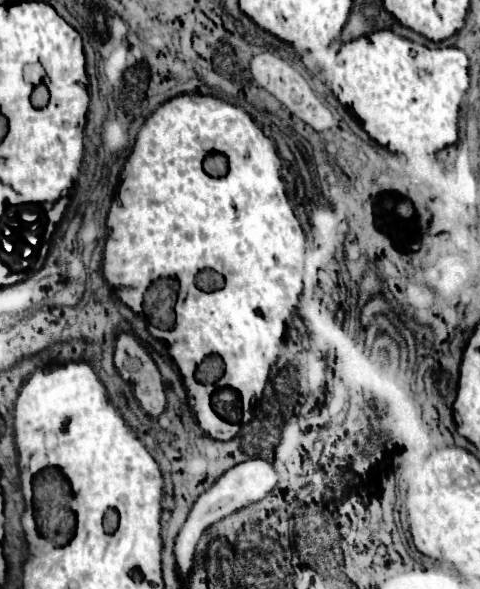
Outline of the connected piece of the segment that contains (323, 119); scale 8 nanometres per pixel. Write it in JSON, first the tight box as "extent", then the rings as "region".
{"extent":[250,51,332,131],"region":[[[266,51],[266,53],[258,53],[252,57],[250,61],[250,69],[252,69],[252,75],[254,79],[258,81],[258,85],[262,85],[268,93],[272,93],[280,103],[284,103],[288,107],[288,111],[292,115],[296,115],[298,119],[302,119],[304,123],[312,125],[316,131],[324,131],[324,129],[330,129],[332,127],[332,113],[326,105],[322,105],[322,101],[316,97],[316,93],[312,91],[312,87],[308,85],[308,81],[288,63],[284,61],[282,57]]]}

